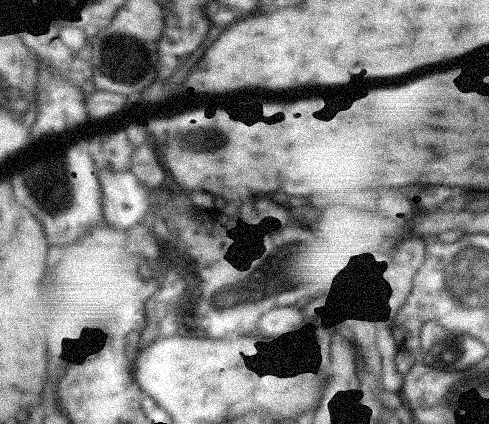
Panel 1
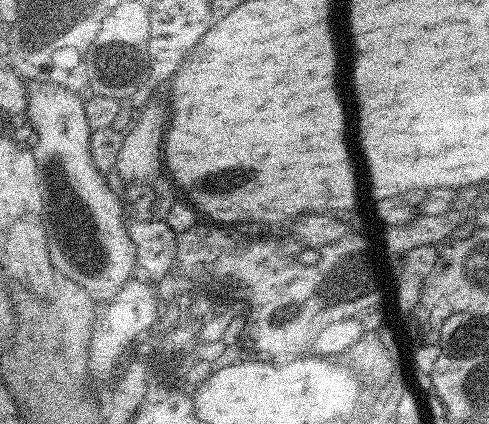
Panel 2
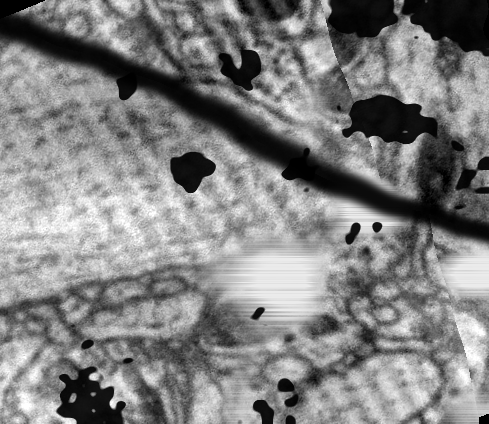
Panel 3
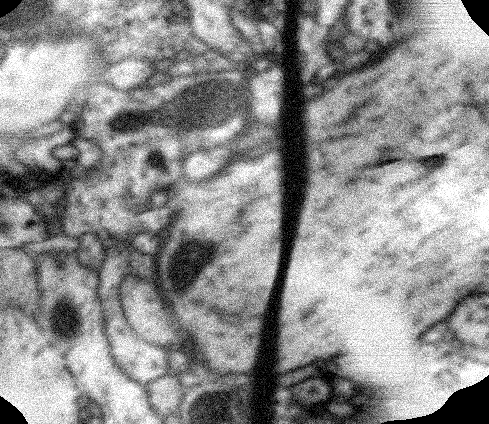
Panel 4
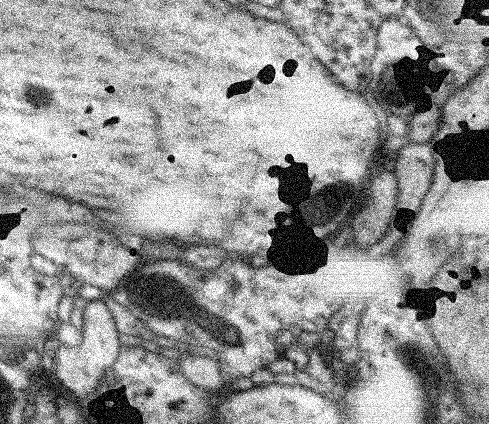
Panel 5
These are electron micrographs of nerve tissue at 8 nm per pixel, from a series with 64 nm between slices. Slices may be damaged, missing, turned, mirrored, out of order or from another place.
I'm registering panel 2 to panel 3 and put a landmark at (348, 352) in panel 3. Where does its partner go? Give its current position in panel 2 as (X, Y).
(265, 350)

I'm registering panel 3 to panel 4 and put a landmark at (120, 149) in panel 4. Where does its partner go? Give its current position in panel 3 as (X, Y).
(332, 300)

